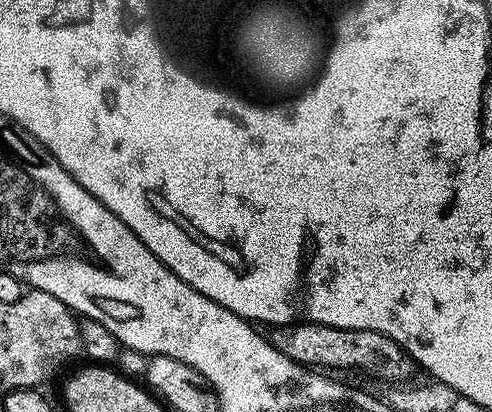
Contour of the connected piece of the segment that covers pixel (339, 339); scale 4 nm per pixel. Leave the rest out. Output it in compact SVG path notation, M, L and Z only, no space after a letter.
M289 323L272 326L269 338L277 350L285 353L285 357L303 367L326 369L331 373L360 371L371 379L403 379L407 375L403 346L385 333L369 329L337 329L320 323Z

